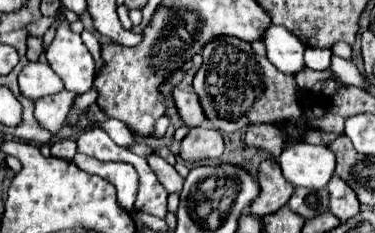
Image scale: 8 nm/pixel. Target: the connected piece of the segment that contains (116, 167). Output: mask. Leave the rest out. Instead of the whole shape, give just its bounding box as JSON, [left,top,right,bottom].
[73,154,139,212]

